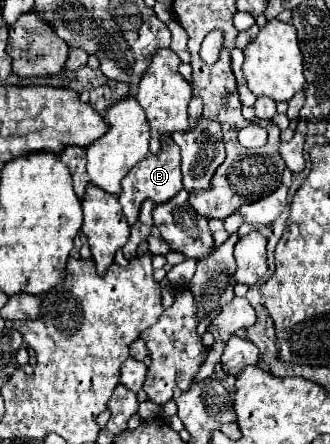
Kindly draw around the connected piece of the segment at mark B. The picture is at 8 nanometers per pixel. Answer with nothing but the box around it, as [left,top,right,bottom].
[119,136,183,226]

